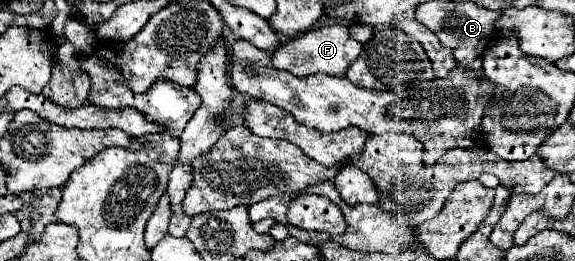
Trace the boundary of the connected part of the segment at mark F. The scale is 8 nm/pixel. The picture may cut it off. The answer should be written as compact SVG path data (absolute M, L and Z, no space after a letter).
M329 24L317 30L309 30L301 34L301 38L293 38L285 42L275 54L273 54L273 66L279 70L287 70L293 76L311 76L317 72L329 74L329 76L345 76L349 64L359 58L363 50L363 44L351 38L349 28L345 24Z

